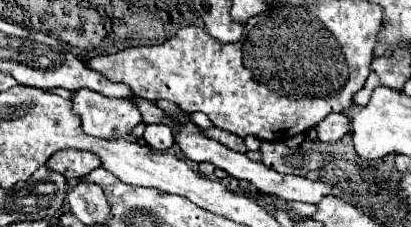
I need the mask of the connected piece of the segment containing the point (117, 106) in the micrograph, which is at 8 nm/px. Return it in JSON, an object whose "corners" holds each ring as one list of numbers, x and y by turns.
{"corners":[[92,90,74,92,74,112,82,118,86,134,96,138,120,138,142,122,140,110,130,100,106,98]]}

